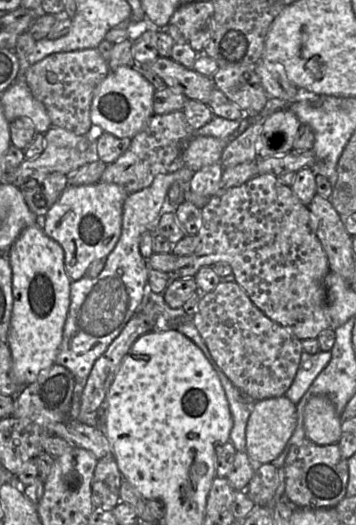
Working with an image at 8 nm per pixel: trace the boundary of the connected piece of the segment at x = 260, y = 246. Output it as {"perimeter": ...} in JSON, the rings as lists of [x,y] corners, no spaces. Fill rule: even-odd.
{"perimeter":[[[257,174],[240,186],[212,196],[201,212],[202,223],[197,233],[200,244],[197,249],[186,256],[153,253],[145,258],[149,269],[161,271],[169,279],[175,280],[194,277],[202,266],[226,262],[232,268],[235,282],[253,304],[298,339],[317,338],[320,332],[330,328],[325,288],[325,277],[330,271],[329,262],[316,234],[315,219],[308,207],[295,196],[291,187],[281,183],[273,174]]]}

